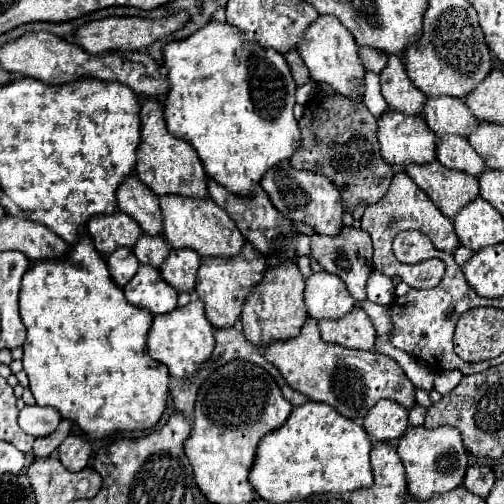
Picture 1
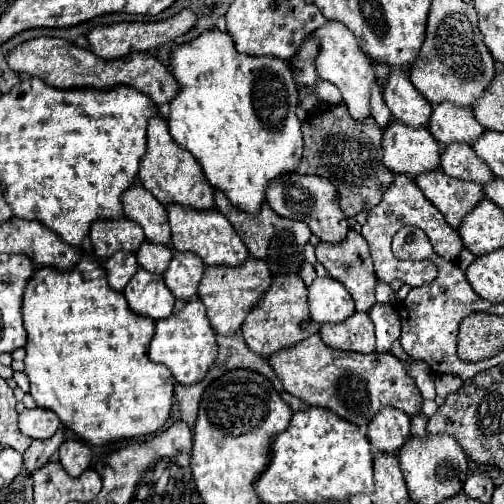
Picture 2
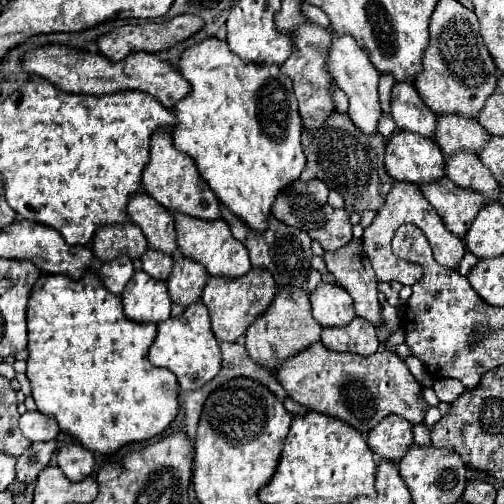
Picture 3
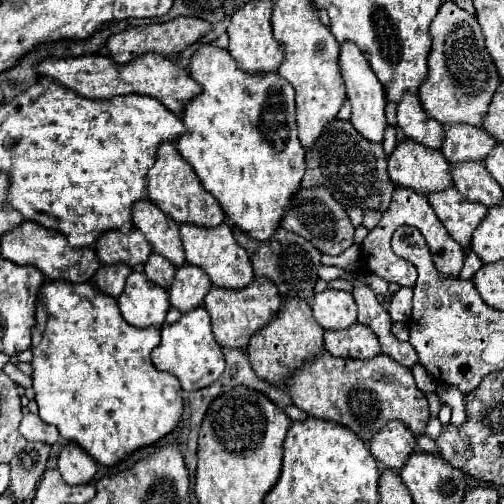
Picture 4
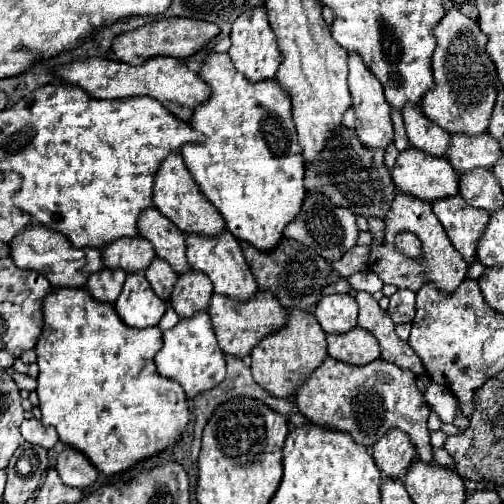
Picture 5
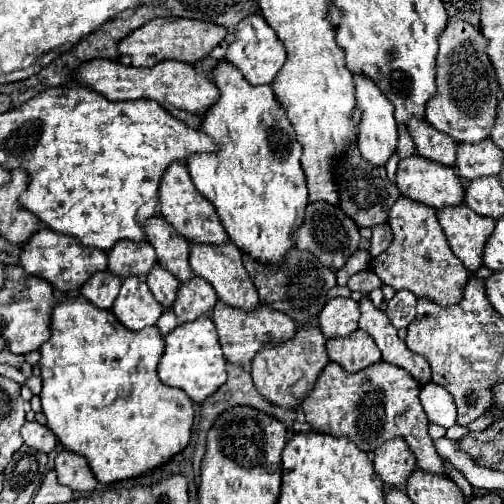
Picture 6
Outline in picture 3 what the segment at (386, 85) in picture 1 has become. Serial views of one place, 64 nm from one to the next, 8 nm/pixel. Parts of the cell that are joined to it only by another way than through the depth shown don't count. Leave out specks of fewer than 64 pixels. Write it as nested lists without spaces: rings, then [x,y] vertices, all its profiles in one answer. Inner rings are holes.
[[[396,82],[390,92],[392,118],[400,130],[418,132],[426,138],[434,138],[436,116],[424,104],[412,82]]]

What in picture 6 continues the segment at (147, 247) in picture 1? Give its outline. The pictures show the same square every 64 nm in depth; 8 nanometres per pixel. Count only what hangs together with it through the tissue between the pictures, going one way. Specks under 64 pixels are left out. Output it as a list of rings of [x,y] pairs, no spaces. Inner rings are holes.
[[[156,264],[148,276],[146,276],[146,282],[148,282],[148,288],[150,292],[154,294],[154,298],[164,306],[164,308],[170,308],[172,306],[172,300],[176,298],[176,288],[180,286],[178,278],[172,276],[166,268],[162,268],[160,264]]]

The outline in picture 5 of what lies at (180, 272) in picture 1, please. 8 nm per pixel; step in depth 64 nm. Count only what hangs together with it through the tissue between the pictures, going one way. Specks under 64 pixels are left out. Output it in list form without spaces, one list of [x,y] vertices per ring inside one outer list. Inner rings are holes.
[[[188,270],[178,274],[178,282],[170,296],[170,306],[180,318],[188,318],[198,310],[206,310],[212,296],[212,282],[204,272]]]

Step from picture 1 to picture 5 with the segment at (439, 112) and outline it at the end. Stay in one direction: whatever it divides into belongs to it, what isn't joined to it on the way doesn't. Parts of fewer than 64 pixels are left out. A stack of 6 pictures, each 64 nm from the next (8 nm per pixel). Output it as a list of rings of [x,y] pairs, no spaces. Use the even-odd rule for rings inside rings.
[[[456,132],[450,138],[446,160],[458,172],[472,168],[492,168],[500,156],[500,150],[500,144],[488,132],[476,136]]]

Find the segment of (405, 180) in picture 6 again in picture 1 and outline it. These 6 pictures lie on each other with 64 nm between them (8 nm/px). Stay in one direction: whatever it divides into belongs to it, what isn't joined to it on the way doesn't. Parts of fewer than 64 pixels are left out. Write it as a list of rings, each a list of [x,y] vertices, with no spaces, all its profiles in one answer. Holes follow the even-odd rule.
[[[388,108],[378,120],[378,140],[382,156],[390,164],[424,164],[436,158],[436,134],[422,116],[410,116]]]

